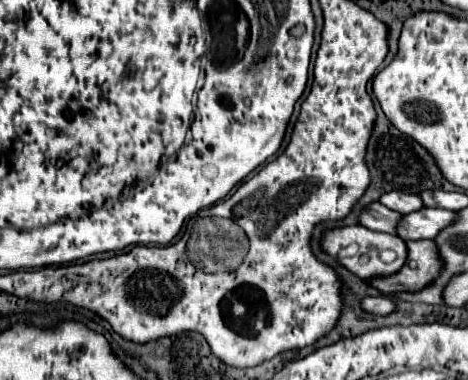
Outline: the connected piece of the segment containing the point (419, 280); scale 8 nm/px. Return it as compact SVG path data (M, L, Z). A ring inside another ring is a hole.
M409 241L407 245L409 257L397 273L391 273L389 277L373 277L373 281L367 281L383 295L397 291L419 291L429 285L441 269L441 259L433 241Z

